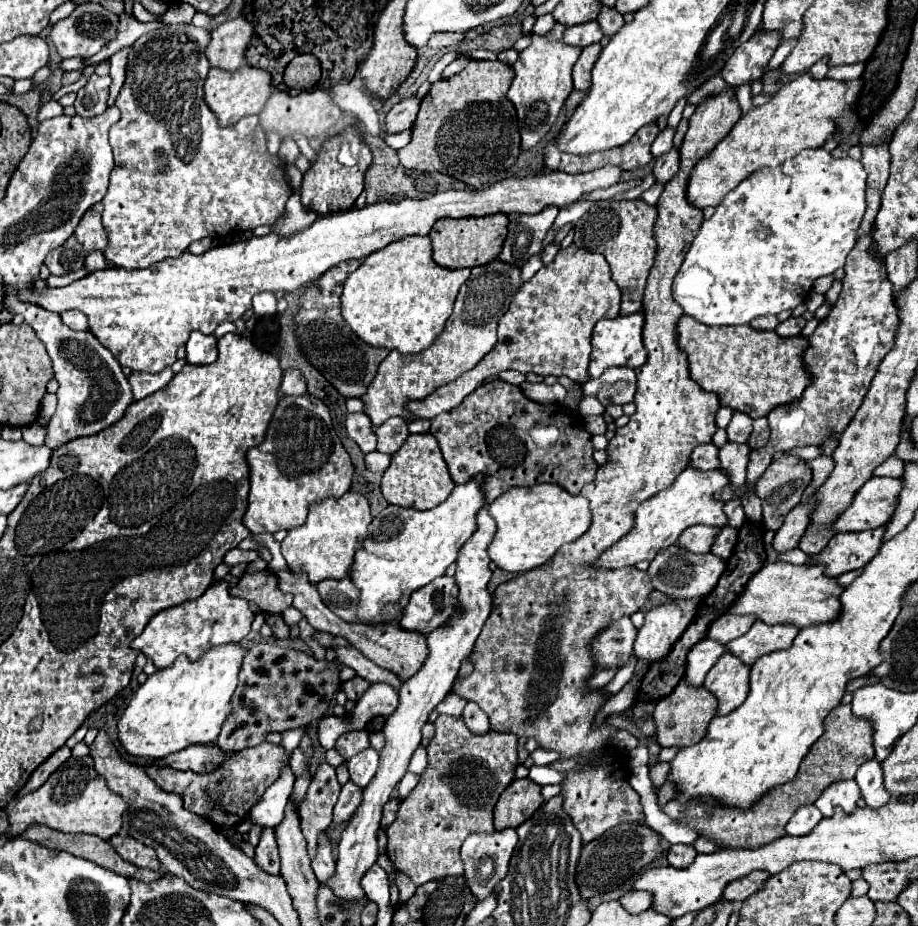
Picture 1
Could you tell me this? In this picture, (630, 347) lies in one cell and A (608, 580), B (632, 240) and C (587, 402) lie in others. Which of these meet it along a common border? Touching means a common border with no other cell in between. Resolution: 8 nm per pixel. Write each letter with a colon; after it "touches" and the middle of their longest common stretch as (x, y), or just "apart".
A: touches (642, 341)
B: touches (630, 313)
C: apart

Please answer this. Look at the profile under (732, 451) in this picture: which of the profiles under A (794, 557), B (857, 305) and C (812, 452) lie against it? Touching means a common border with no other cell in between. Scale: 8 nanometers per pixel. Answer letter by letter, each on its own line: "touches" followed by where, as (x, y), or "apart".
A: apart
B: touches (747, 466)
C: apart

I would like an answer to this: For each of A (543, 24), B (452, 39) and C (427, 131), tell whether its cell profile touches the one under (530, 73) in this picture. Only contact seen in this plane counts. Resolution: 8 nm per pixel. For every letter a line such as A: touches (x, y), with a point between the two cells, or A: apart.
A: touches (544, 33)
B: apart
C: touches (514, 107)

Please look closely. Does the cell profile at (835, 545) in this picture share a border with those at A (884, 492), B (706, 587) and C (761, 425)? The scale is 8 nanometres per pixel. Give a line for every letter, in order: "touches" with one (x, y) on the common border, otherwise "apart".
A: touches (860, 531)
B: apart
C: apart

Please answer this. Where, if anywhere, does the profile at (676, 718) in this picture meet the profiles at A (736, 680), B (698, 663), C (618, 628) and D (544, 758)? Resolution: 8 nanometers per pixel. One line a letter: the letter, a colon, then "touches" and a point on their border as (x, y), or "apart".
A: touches (714, 696)
B: touches (691, 685)
C: apart
D: apart

